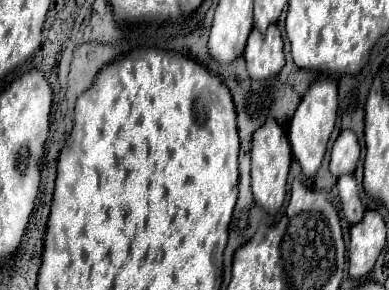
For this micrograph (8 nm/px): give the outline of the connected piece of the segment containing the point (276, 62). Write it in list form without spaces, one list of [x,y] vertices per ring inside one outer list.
[[[269,25],[265,33],[253,29],[243,53],[251,79],[267,79],[281,71],[285,65],[283,39],[277,25]]]

